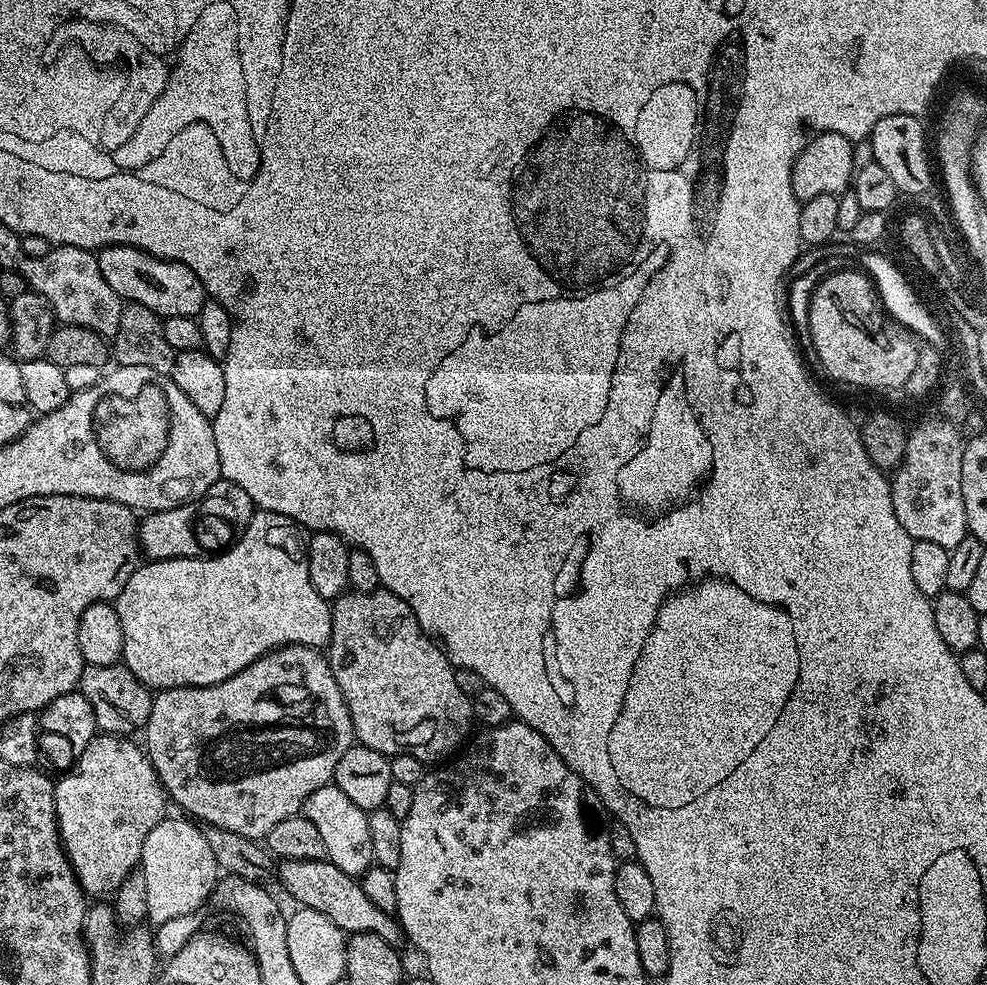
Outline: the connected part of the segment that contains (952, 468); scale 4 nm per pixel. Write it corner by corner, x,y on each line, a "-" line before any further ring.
928,424
927,427
920,428
909,444
908,461
901,468
900,476
893,476
890,483
894,518
898,518
902,530
906,530
912,541
938,542
938,546
951,550
958,546
958,542
962,542
964,536
969,535
969,530
964,527
964,509
960,500
960,446
957,444
955,432
948,425

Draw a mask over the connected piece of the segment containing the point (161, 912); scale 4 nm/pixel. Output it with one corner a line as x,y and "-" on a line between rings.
166,816
143,842
140,871
146,878
148,920
164,924
196,911
212,895
220,877
214,853
203,829
191,819

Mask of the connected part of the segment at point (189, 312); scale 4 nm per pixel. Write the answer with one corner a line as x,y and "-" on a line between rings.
111,244
108,248
96,252
98,270
102,270
102,278
110,282
110,290
120,295
121,301
141,304
154,310
157,316
199,316
206,299
204,284
186,266
177,260
163,260
151,256
134,246

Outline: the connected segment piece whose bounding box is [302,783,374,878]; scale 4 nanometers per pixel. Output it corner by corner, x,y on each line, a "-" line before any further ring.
335,783
314,790
314,794
306,798
302,815
314,822
314,827
318,829
322,843
326,846
326,859
338,866
342,874
359,878
364,875
366,869
373,867
374,846
370,843
368,813
354,806
354,802
350,802
350,798
346,798
346,794
342,794
342,790
338,790

